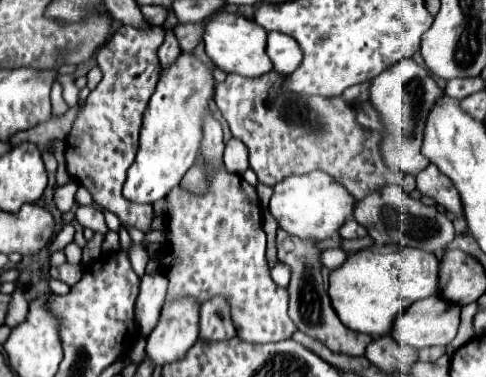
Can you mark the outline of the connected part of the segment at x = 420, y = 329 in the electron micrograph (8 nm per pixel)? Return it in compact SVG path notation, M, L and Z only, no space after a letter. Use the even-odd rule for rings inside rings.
M433 295L433 297L421 299L413 303L411 307L407 307L405 313L397 317L393 335L399 339L399 343L413 347L413 349L449 345L457 335L459 315L461 315L461 307L457 303L447 303L447 299L443 299L441 295Z

